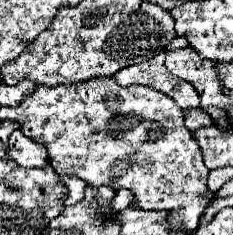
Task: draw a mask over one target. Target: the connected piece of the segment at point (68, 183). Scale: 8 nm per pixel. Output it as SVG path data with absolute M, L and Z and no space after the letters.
M60 176L60 182L66 186L66 198L64 198L65 206L73 205L77 202L80 202L84 198L84 188L86 184L76 178L76 176Z

